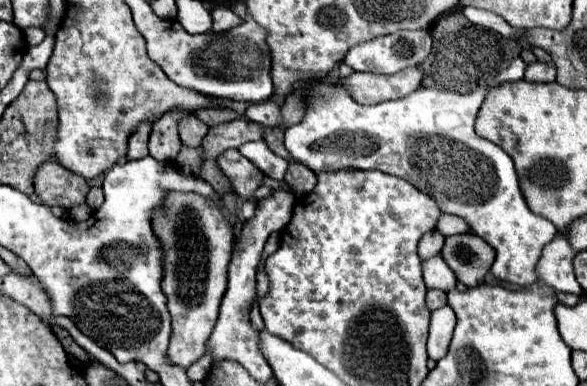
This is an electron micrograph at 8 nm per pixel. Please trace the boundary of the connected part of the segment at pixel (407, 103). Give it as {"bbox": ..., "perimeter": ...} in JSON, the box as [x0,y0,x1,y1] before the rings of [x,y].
{"bbox":[285,57,557,286],"perimeter":[[[517,57],[483,88],[477,88],[469,94],[457,94],[445,88],[419,88],[405,98],[381,102],[375,106],[355,104],[349,90],[345,90],[343,84],[333,82],[331,78],[305,80],[299,84],[299,88],[307,92],[305,116],[297,126],[285,130],[285,150],[289,152],[291,162],[299,162],[315,174],[337,170],[381,170],[385,174],[393,174],[411,182],[415,188],[429,194],[437,202],[441,212],[465,218],[471,230],[495,248],[497,258],[493,262],[491,274],[497,280],[509,282],[513,286],[529,286],[537,280],[537,276],[533,276],[533,270],[539,262],[541,250],[557,236],[557,228],[549,220],[529,210],[519,188],[513,160],[507,158],[507,154],[499,146],[477,136],[475,132],[475,118],[487,92],[505,82],[519,82],[524,78],[526,67],[527,64]]]}

